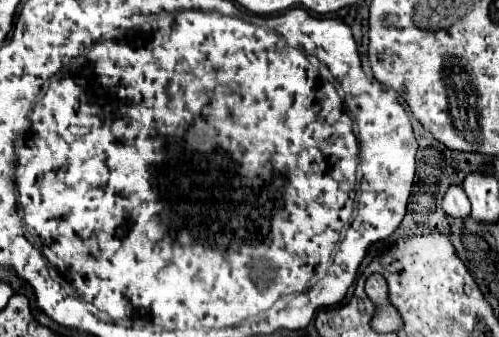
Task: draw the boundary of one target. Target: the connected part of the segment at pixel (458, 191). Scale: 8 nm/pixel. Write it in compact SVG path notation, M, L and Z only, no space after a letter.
M455 184L449 186L449 190L443 196L443 210L447 214L459 216L459 218L467 218L469 216L471 206L469 206L469 198L467 198L463 186L455 186Z

